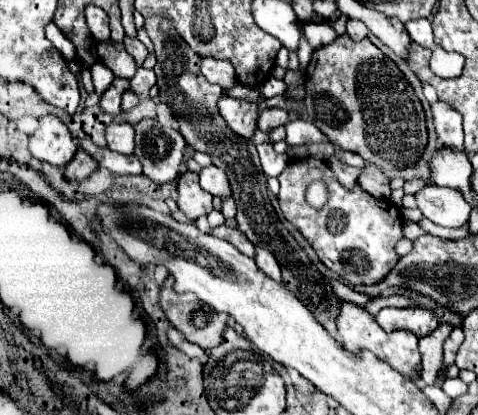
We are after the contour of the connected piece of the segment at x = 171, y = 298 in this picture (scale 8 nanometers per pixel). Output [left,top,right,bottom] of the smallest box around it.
[160,277,226,351]

